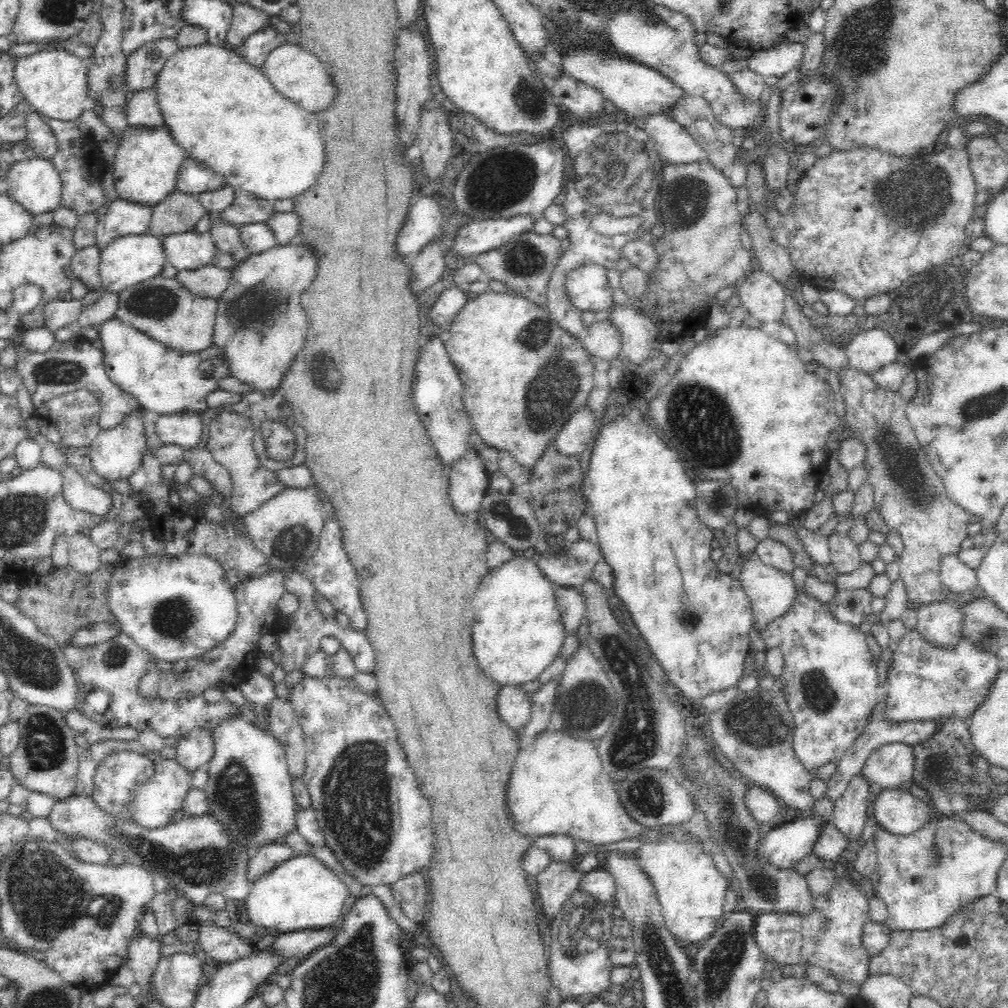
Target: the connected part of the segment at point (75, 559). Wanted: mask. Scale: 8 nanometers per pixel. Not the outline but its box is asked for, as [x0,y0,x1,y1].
[69,533,101,572]

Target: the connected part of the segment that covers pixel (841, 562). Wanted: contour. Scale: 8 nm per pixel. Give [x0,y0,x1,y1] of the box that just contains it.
[829,532,863,578]

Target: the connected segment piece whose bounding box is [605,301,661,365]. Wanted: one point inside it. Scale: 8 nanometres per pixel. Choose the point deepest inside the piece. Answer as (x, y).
(638, 334)

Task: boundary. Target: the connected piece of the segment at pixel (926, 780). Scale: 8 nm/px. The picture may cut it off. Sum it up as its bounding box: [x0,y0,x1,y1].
[912,719,995,816]

